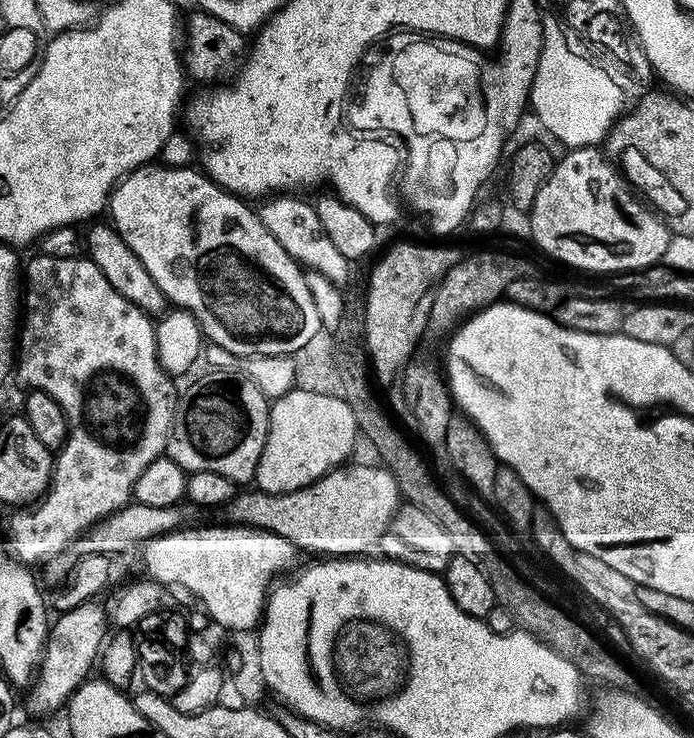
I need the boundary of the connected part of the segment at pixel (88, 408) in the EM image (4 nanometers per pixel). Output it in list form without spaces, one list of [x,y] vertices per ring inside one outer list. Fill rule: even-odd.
[[[34,255],[32,261],[22,272],[22,323],[18,328],[18,368],[20,364],[20,380],[32,390],[39,390],[50,394],[54,402],[61,407],[68,420],[68,436],[64,445],[61,446],[54,456],[52,466],[52,482],[48,485],[47,492],[35,501],[31,506],[21,507],[8,520],[8,529],[4,536],[8,539],[7,555],[12,559],[20,561],[25,566],[32,564],[44,564],[47,560],[52,560],[55,556],[60,556],[68,547],[75,545],[87,533],[88,529],[105,520],[107,516],[113,516],[119,508],[125,508],[132,500],[134,482],[138,482],[138,474],[150,466],[160,456],[165,455],[168,447],[168,435],[172,432],[172,419],[176,417],[176,401],[178,399],[178,388],[174,385],[173,377],[165,372],[164,367],[158,362],[156,353],[156,325],[153,317],[149,313],[143,312],[134,302],[122,298],[110,282],[106,282],[106,274],[94,266],[94,262],[79,255],[70,258],[54,258]]]

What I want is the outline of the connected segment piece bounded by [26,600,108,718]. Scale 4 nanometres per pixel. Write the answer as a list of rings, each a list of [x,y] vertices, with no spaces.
[[[88,601],[83,603],[82,606],[75,607],[74,610],[61,613],[53,621],[51,628],[49,629],[49,636],[47,642],[47,648],[44,651],[44,660],[40,664],[40,673],[37,676],[36,682],[29,691],[28,708],[26,704],[26,710],[36,716],[36,718],[44,718],[44,716],[54,710],[60,709],[60,711],[67,705],[71,699],[73,693],[77,691],[84,684],[85,680],[89,679],[89,676],[95,662],[97,665],[101,650],[105,643],[107,634],[106,626],[108,627],[108,612],[100,604],[101,601]]]

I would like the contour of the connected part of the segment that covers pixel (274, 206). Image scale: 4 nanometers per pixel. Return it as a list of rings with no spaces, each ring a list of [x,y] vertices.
[[[276,194],[265,199],[261,208],[258,208],[258,215],[262,226],[274,238],[278,238],[278,246],[286,250],[294,257],[296,263],[305,269],[322,274],[323,278],[328,278],[332,284],[344,286],[348,280],[348,268],[350,261],[339,252],[326,238],[326,230],[322,230],[322,222],[318,222],[318,214],[311,203],[299,200],[296,194]]]

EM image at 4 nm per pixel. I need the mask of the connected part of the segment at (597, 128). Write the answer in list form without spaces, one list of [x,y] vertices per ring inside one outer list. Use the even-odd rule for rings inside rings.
[[[544,36],[538,70],[532,83],[530,108],[536,111],[541,126],[568,150],[599,145],[626,111],[620,105],[620,92],[616,92],[612,84],[604,84],[604,76],[592,72],[584,60],[568,56],[564,44],[560,44],[560,36]]]

